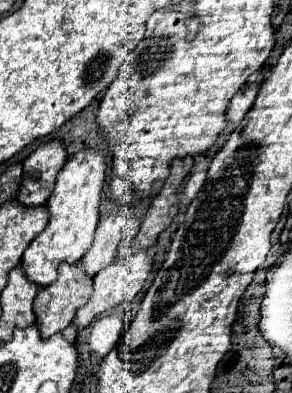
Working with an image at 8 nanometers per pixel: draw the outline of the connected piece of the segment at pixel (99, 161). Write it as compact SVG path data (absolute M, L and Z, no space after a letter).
M83 148L71 156L57 174L55 190L47 200L47 210L51 214L47 228L29 244L23 254L23 270L29 280L39 286L49 286L57 278L57 266L61 262L79 262L93 242L93 232L99 222L101 190L105 184L107 162L99 148Z

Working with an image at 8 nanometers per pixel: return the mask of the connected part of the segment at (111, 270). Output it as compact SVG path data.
M141 250L141 252L131 254L131 256L125 258L125 260L119 260L119 258L117 258L111 266L103 268L103 270L93 278L93 294L91 294L89 302L87 302L83 308L77 310L77 316L75 316L77 328L79 328L79 330L85 328L85 326L91 324L99 314L111 310L111 308L115 308L115 306L119 306L119 304L123 304L123 302L127 302L127 300L133 300L133 298L137 296L137 292L143 288L147 276L149 276L149 272L151 272L151 266L153 266L153 256L151 256L149 252L145 252L145 250Z

